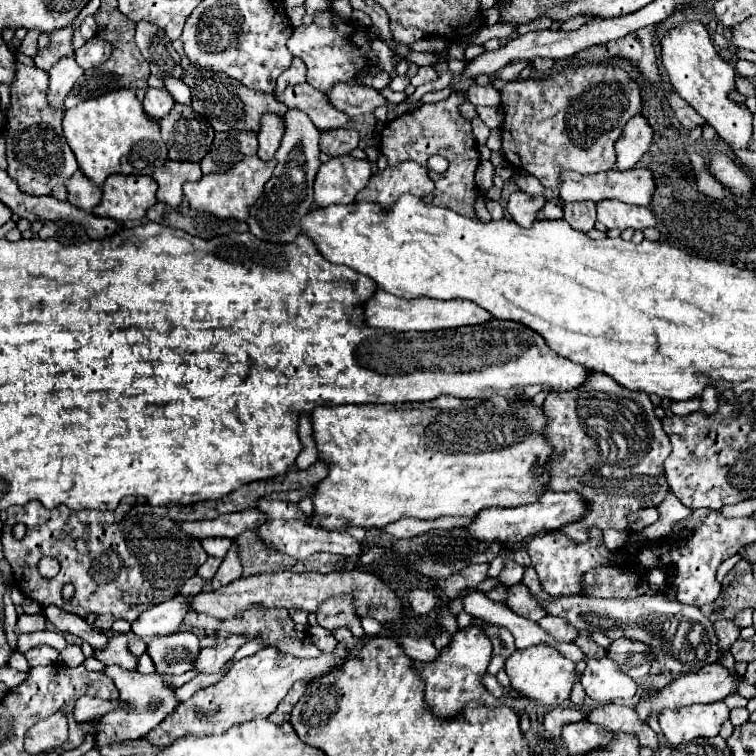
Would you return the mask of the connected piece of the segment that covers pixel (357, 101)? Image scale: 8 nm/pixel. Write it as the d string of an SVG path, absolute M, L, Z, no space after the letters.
M339 83L339 87L329 89L325 95L335 109L343 111L349 117L371 113L375 107L385 105L385 99L381 97L381 93L365 85Z

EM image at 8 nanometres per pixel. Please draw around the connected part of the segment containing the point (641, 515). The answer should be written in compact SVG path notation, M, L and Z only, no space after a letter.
M646 508L636 513L630 513L628 519L631 524L631 532L638 532L653 524L658 519L658 516L656 508Z

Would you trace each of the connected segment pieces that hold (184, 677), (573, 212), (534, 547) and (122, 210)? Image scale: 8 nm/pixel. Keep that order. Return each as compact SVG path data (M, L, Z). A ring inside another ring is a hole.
M190 670L181 675L161 675L169 687L173 687L173 689L179 688L184 685L186 682L192 680L195 676L198 675L196 670Z
M589 200L565 203L563 206L563 219L571 227L587 233L595 227L595 203Z
M597 527L589 529L589 539L585 543L573 543L571 539L565 539L565 533L561 533L561 531L533 537L527 545L527 551L529 551L533 567L539 575L541 587L553 597L581 595L583 575L597 565L607 565L609 559L613 557L613 553L615 553L615 551L609 551L603 545L603 531L597 529Z
M111 175L103 183L103 199L95 207L95 215L97 217L117 219L117 221L123 221L123 223L127 223L127 221L141 221L145 217L147 209L153 203L157 203L155 191L157 191L157 183L149 175Z

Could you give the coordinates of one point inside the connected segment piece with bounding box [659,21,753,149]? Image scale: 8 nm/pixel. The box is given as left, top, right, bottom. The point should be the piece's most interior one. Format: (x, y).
(699, 75)

